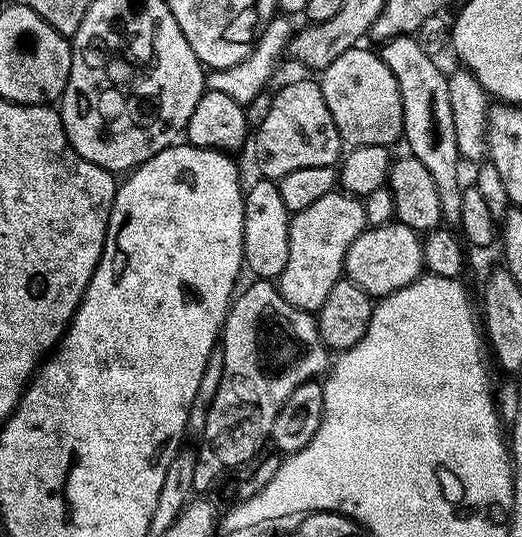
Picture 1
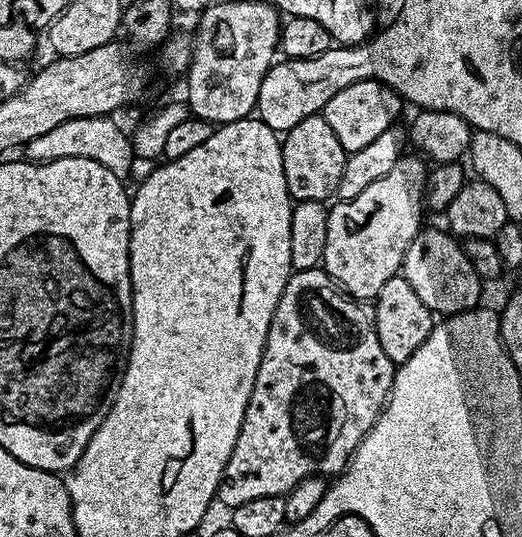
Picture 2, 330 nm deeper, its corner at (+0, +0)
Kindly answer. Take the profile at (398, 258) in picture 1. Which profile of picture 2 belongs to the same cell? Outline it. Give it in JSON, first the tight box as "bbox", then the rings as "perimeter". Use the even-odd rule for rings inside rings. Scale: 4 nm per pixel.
{"bbox":[402,227,482,317],"perimeter":[[[421,227],[414,242],[410,242],[410,248],[406,250],[402,275],[406,278],[406,282],[410,282],[410,287],[418,294],[418,298],[426,302],[426,306],[433,314],[445,317],[468,312],[481,303],[482,278],[464,253],[461,241],[453,236],[451,231],[443,227],[442,229],[428,227]]]}

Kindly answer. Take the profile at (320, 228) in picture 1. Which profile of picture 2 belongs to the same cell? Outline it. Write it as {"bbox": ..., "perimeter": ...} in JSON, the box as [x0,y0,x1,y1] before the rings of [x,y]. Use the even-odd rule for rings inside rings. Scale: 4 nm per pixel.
{"bbox":[322,154,429,301],"perimeter":[[[405,154],[394,162],[394,170],[390,170],[390,174],[366,186],[362,194],[349,200],[337,199],[328,208],[326,254],[322,267],[352,299],[375,301],[384,283],[390,282],[390,278],[403,269],[406,250],[425,223],[424,187],[428,170],[429,165],[423,155]]]}

